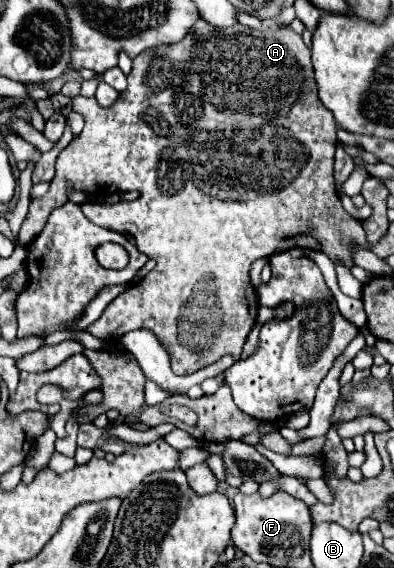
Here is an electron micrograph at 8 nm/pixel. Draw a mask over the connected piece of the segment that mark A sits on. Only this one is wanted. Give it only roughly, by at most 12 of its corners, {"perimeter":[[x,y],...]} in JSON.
{"perimeter":[[291,28],[143,52],[29,204],[139,190],[91,326],[239,360],[253,260],[369,248]]}

